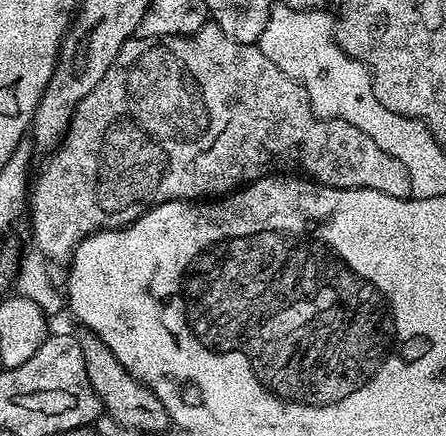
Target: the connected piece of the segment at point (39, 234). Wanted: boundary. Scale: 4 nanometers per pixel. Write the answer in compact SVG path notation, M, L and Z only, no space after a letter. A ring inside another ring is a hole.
M207 25L207 26L204 26L204 27L201 27L201 29L199 29L199 31L197 31L197 33L195 33L195 34L194 34L194 35L166 35L166 36L165 36L165 37L163 37L163 39L159 39L159 40L157 40L157 39L140 39L140 38L137 38L137 37L135 37L135 38L132 38L132 39L129 39L129 40L128 40L128 42L127 42L127 43L126 43L126 44L125 44L125 45L123 45L123 47L122 47L122 48L121 48L121 49L120 49L120 53L119 53L119 54L118 54L118 56L117 56L117 57L116 57L116 61L112 61L112 65L108 65L108 73L104 73L104 77L100 77L100 85L96 85L96 89L92 89L92 93L88 93L88 97L84 97L84 101L80 101L80 105L79 105L79 106L78 106L78 107L77 107L77 108L76 108L76 109L75 109L75 111L74 111L74 116L73 116L73 117L72 117L72 121L71 121L71 122L70 122L70 127L69 127L69 129L67 129L67 131L66 131L66 136L65 136L65 137L64 137L64 138L62 138L62 141L61 141L61 143L59 143L59 144L58 144L58 146L57 146L57 148L56 148L56 150L55 150L55 151L54 151L54 152L53 152L53 154L51 154L51 155L50 155L50 156L49 156L49 158L47 158L47 159L50 159L50 160L48 160L48 161L47 161L47 163L46 163L46 168L44 168L44 169L43 169L43 171L42 171L42 172L40 172L40 173L39 173L39 175L38 175L38 176L37 176L37 174L35 174L35 175L34 175L34 176L33 176L33 179L32 179L32 186L31 186L31 187L30 187L30 188L29 188L29 191L28 191L28 219L29 219L29 215L30 215L30 227L31 227L31 229L32 229L32 230L34 230L34 243L33 243L33 246L34 246L34 247L35 247L35 248L36 248L36 250L38 250L38 251L39 251L39 252L40 252L40 254L41 254L41 255L45 255L45 256L46 256L46 258L47 258L47 260L50 260L50 261L53 261L53 262L54 262L54 263L55 263L55 264L57 264L57 263L56 263L56 262L58 262L58 263L62 263L62 262L63 262L63 263L62 263L62 264L65 264L65 263L66 263L66 262L67 262L67 260L69 260L69 259L70 259L70 258L71 258L71 256L73 256L73 254L74 254L74 250L76 250L76 248L78 248L78 244L80 244L80 243L83 243L83 241L84 241L84 240L86 240L86 238L87 238L87 237L89 237L89 236L90 236L90 235L93 235L93 234L94 234L94 232L95 232L95 231L112 231L112 230L115 230L115 229L117 229L117 228L119 228L119 227L127 227L127 226L128 226L128 224L129 224L129 223L135 223L135 222L136 222L136 220L137 220L137 219L138 219L138 218L139 218L139 217L140 217L140 216L141 216L141 215L143 215L143 214L144 214L144 213L148 213L148 212L149 212L149 211L151 211L151 210L152 210L152 209L153 209L153 207L159 207L159 205L160 205L160 204L162 204L162 203L170 203L170 202L172 202L172 200L174 200L174 199L181 199L181 200L183 200L183 201L202 201L202 200L205 200L205 199L206 199L206 198L207 198L207 197L225 197L225 196L227 196L227 195L229 195L229 194L231 194L231 193L233 193L233 192L235 192L235 191L237 191L237 190L239 190L239 189L241 189L241 188L243 188L243 187L245 187L245 186L246 186L246 184L248 184L248 183L254 183L254 182L256 182L256 180L257 180L257 179L262 179L262 178L263 178L263 177L264 177L264 176L266 176L266 175L272 175L272 174L275 174L275 173L281 173L281 174L283 174L283 175L297 175L297 176L299 176L299 177L301 177L301 178L303 178L303 179L309 179L309 180L311 180L311 181L313 181L313 182L316 182L316 183L318 183L318 184L319 184L319 185L321 185L321 187L335 187L335 188L336 188L336 189L372 189L372 190L373 190L373 191L379 191L379 192L380 192L380 193L384 193L384 194L385 194L385 195L387 195L387 196L388 196L388 197L396 197L396 198L397 198L397 199L409 199L409 198L411 198L411 196L412 196L412 177L408 177L408 169L404 169L404 165L403 165L403 164L402 164L402 162L400 162L400 161L396 161L396 157L392 157L392 156L391 156L391 155L389 155L389 154L388 154L388 153L384 153L384 149L380 149L380 145L376 145L376 141L372 141L372 137L368 137L368 133L360 133L360 129L356 129L356 125L348 125L348 121L344 121L344 120L343 120L343 119L320 119L320 118L318 118L318 114L316 114L316 112L314 112L314 110L313 110L313 109L312 109L312 105L311 105L311 104L310 104L310 98L309 98L309 97L308 97L308 93L307 93L307 92L306 92L306 91L305 91L305 90L304 90L304 89L303 89L303 88L302 88L302 87L301 87L301 85L300 85L300 84L299 84L299 83L298 83L298 82L296 82L296 81L295 81L295 79L293 79L293 78L292 78L292 77L288 77L288 73L284 73L284 72L283 72L283 71L281 71L281 70L280 70L280 68L278 68L278 67L277 67L277 66L276 66L276 65L272 65L272 61L268 61L268 57L264 57L264 53L263 53L263 52L262 52L262 51L261 51L261 50L260 50L260 49L259 49L259 48L258 48L258 47L257 47L257 46L256 46L256 45L255 45L255 44L253 44L253 43L241 43L241 42L240 42L240 41L232 41L232 37L228 37L228 36L227 36L227 35L226 35L226 34L224 34L224 33L223 33L223 31L221 31L221 30L220 30L220 29L219 29L219 28L218 28L218 27L215 27L215 26L213 26L213 25ZM206 51L208 51L208 55L212 55L212 65L210 65L210 71L208 71L208 67L204 67L204 69L202 69L202 67L200 67L200 65L204 65L204 63L202 63L202 59L204 59L204 57L202 57L202 55L204 55L204 53L206 53ZM202 71L208 71L208 75L212 75L212 77L208 77L208 75L206 75L206 77L202 77Z

